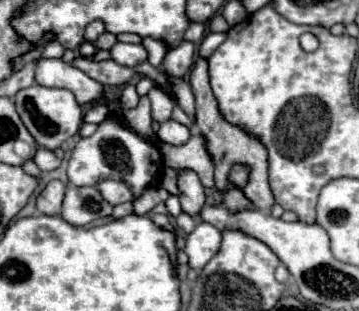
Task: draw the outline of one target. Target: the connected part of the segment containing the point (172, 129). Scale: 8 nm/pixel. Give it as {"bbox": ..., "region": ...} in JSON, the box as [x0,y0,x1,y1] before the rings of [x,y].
{"bbox":[157,120,189,146],"region":[[[167,120],[167,122],[161,124],[157,136],[159,136],[163,142],[181,146],[181,144],[185,144],[185,142],[189,140],[189,130],[187,130],[183,124],[175,122],[175,120]]]}

